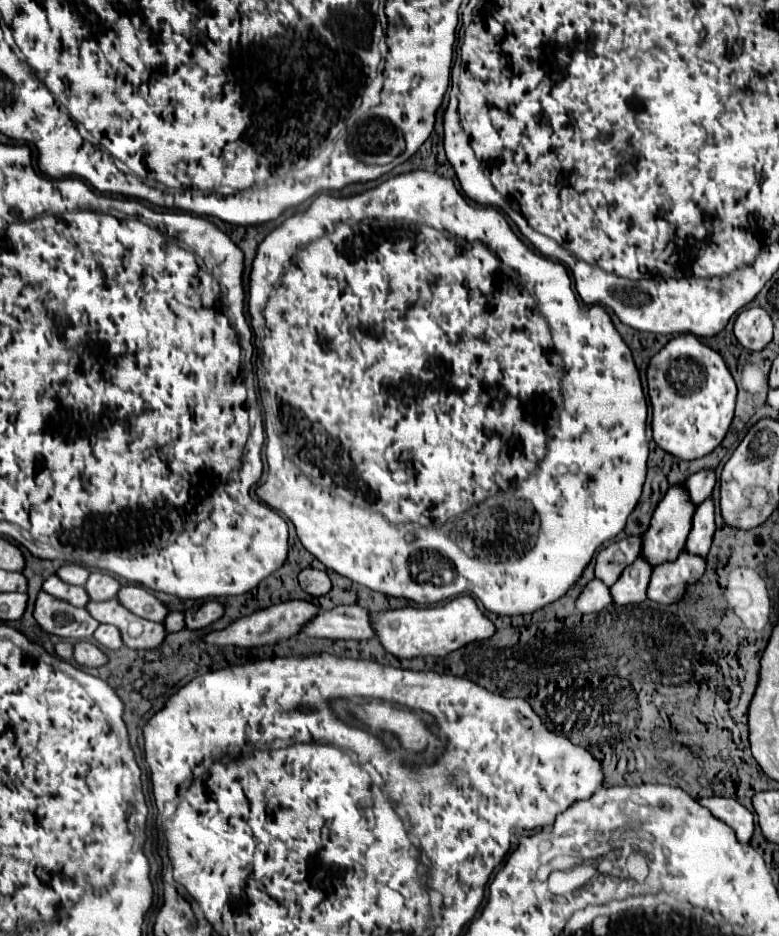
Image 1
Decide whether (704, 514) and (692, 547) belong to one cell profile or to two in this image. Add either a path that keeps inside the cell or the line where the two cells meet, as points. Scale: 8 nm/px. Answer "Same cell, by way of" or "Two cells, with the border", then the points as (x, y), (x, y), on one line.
Same cell, by way of (697, 537)

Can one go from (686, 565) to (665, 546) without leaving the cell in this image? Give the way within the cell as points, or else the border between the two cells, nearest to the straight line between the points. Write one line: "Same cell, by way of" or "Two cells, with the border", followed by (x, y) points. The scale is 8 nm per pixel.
Two cells, with the border (653, 567), (656, 567), (657, 565), (666, 562), (675, 561), (675, 559), (678, 558), (678, 556), (683, 551)

